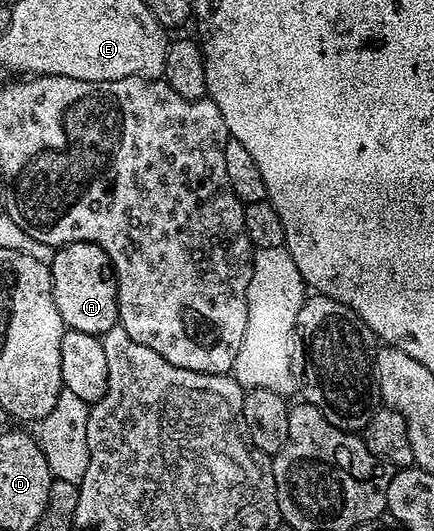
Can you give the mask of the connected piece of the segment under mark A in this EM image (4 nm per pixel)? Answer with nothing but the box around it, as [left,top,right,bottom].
[49,242,119,337]

